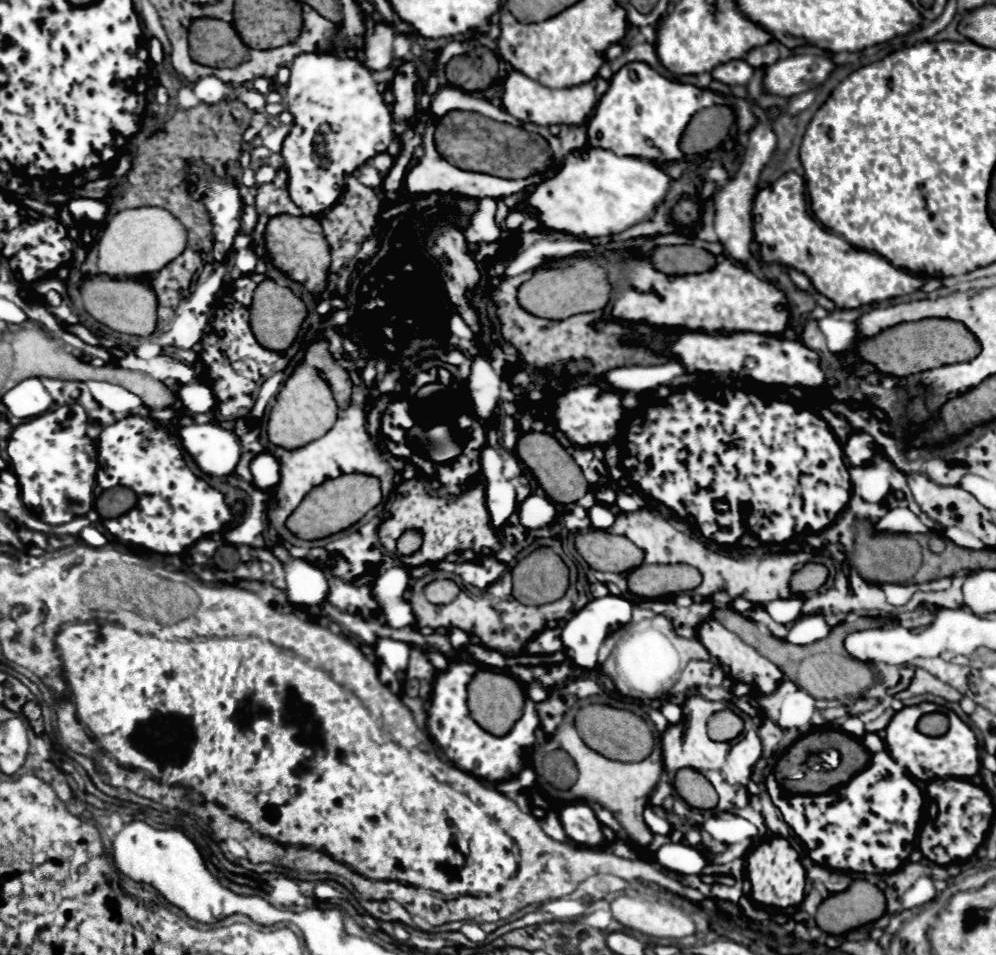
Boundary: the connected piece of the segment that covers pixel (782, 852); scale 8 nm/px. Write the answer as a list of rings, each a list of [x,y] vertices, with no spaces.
[[[774,837],[748,855],[748,879],[752,883],[752,899],[760,905],[776,909],[798,907],[804,901],[806,871],[800,863],[800,855],[784,837]]]

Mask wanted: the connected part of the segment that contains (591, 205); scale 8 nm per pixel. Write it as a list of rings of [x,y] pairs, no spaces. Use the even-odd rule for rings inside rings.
[[[586,149],[580,153],[570,153],[564,161],[564,167],[550,179],[542,181],[534,193],[528,197],[528,207],[534,219],[542,223],[544,229],[564,231],[576,237],[602,237],[602,235],[614,235],[630,229],[632,225],[638,225],[642,221],[650,221],[658,209],[658,205],[664,201],[668,189],[670,189],[672,177],[666,175],[658,165],[652,161],[640,159],[640,157],[620,157],[606,149]]]

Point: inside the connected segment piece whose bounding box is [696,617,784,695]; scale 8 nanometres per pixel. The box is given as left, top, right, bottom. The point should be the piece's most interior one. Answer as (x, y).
(745, 663)

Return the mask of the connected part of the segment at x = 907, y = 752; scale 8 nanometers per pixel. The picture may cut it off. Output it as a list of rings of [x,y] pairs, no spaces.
[[[920,703],[920,705],[912,705],[912,707],[904,707],[902,711],[898,711],[892,721],[886,727],[886,747],[892,755],[892,759],[896,759],[896,763],[900,763],[900,767],[904,767],[914,779],[920,781],[930,781],[930,779],[938,779],[938,777],[958,777],[958,779],[966,779],[972,777],[980,771],[980,757],[978,757],[978,739],[972,733],[972,729],[954,713],[948,709],[948,717],[950,717],[950,729],[944,737],[928,737],[922,735],[918,731],[918,721],[922,715],[926,713],[946,713],[946,707],[934,705],[934,703]]]

